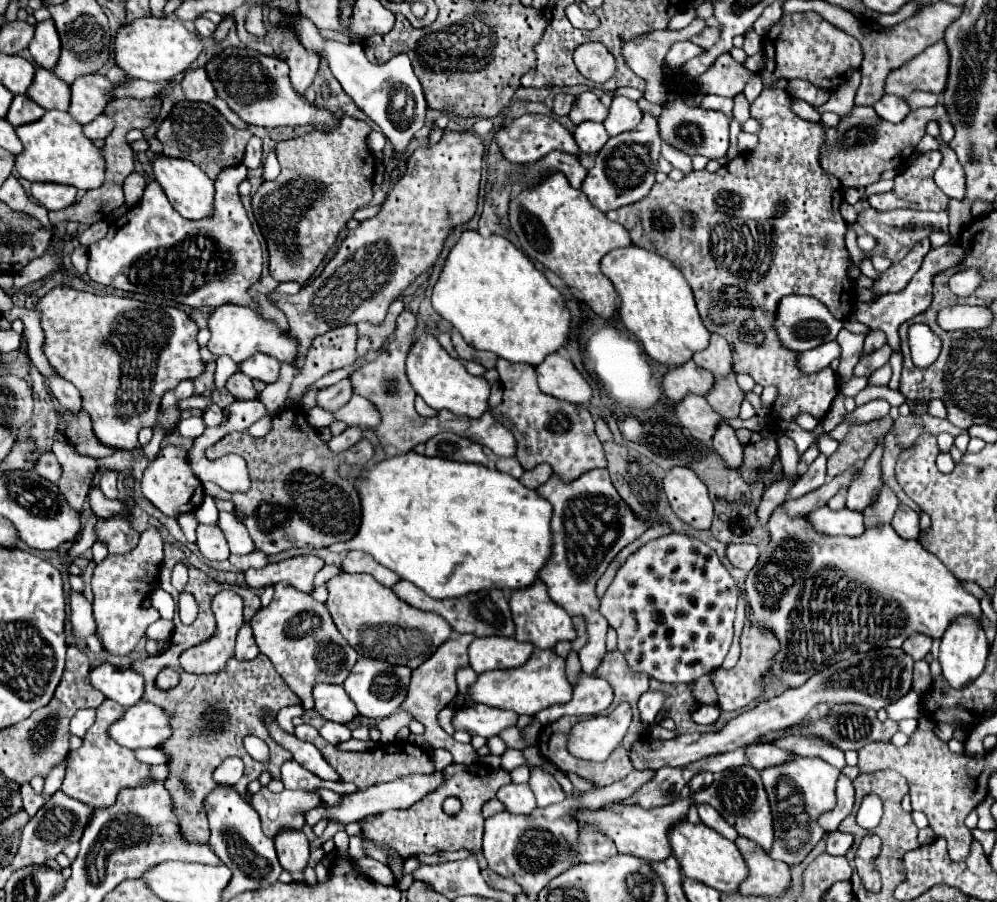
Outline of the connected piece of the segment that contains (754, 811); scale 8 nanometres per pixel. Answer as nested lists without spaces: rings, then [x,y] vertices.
[[[738,766],[738,768],[728,768],[720,774],[714,776],[712,786],[694,792],[694,802],[708,802],[712,804],[736,830],[740,836],[746,836],[760,844],[766,852],[772,848],[774,842],[774,832],[772,832],[772,814],[768,806],[766,792],[760,784],[756,784],[756,770],[752,766]]]

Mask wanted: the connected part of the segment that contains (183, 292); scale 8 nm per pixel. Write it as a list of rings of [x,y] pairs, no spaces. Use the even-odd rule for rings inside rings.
[[[244,164],[224,168],[214,181],[214,213],[200,220],[182,218],[168,202],[160,184],[156,180],[148,182],[142,200],[124,218],[110,224],[108,234],[100,242],[88,248],[86,274],[104,286],[164,296],[192,308],[238,304],[260,312],[248,294],[250,286],[260,280],[262,250],[240,200],[238,184],[244,178]],[[228,252],[232,258],[226,256]]]

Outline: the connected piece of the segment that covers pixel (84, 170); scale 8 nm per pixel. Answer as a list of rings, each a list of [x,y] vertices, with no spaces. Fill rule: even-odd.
[[[48,110],[40,120],[30,122],[26,126],[18,126],[16,134],[24,146],[20,154],[16,154],[16,170],[22,178],[30,182],[58,182],[58,184],[70,184],[80,190],[92,190],[98,188],[104,182],[104,158],[100,148],[94,146],[92,140],[84,138],[82,134],[82,124],[70,118],[68,112],[60,110]]]

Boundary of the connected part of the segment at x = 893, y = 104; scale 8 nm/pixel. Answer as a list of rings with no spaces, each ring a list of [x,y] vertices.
[[[892,94],[882,96],[880,102],[874,104],[874,110],[876,110],[876,114],[880,114],[880,118],[884,118],[888,122],[900,122],[910,112],[908,102],[904,98],[892,96]]]

